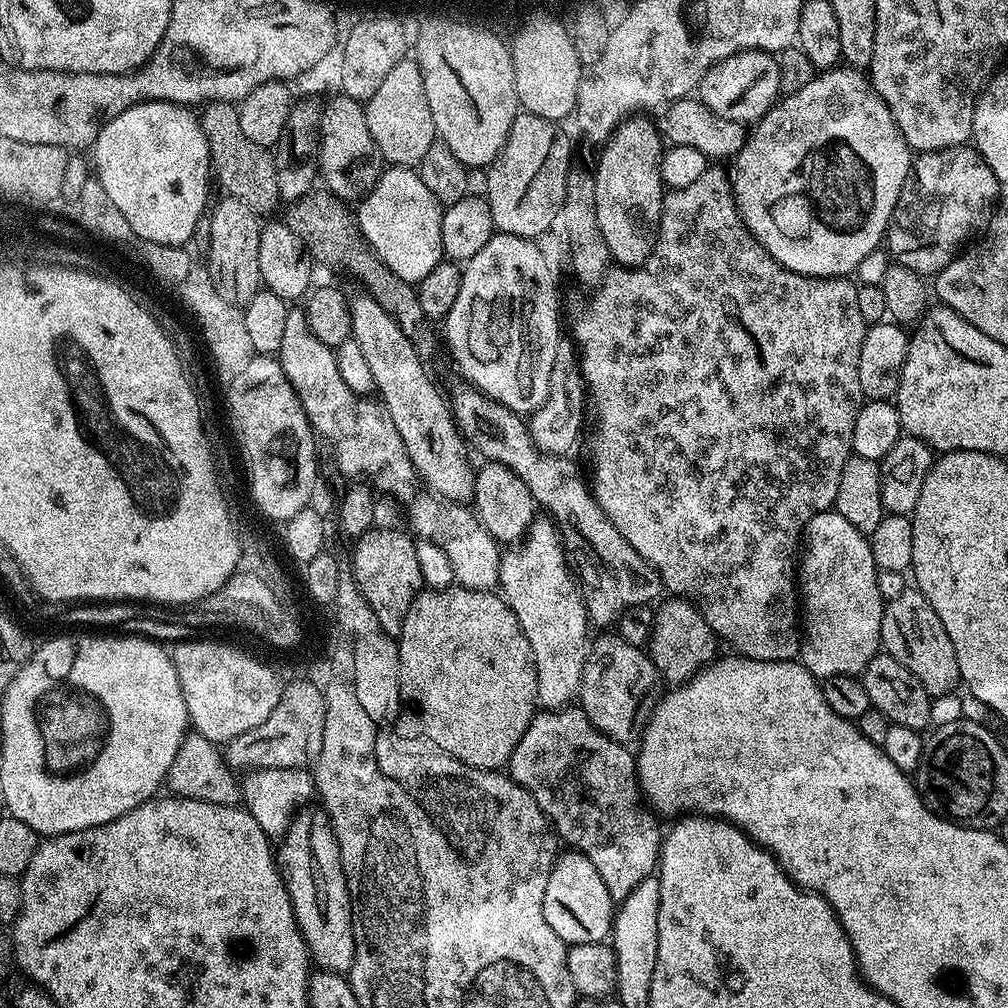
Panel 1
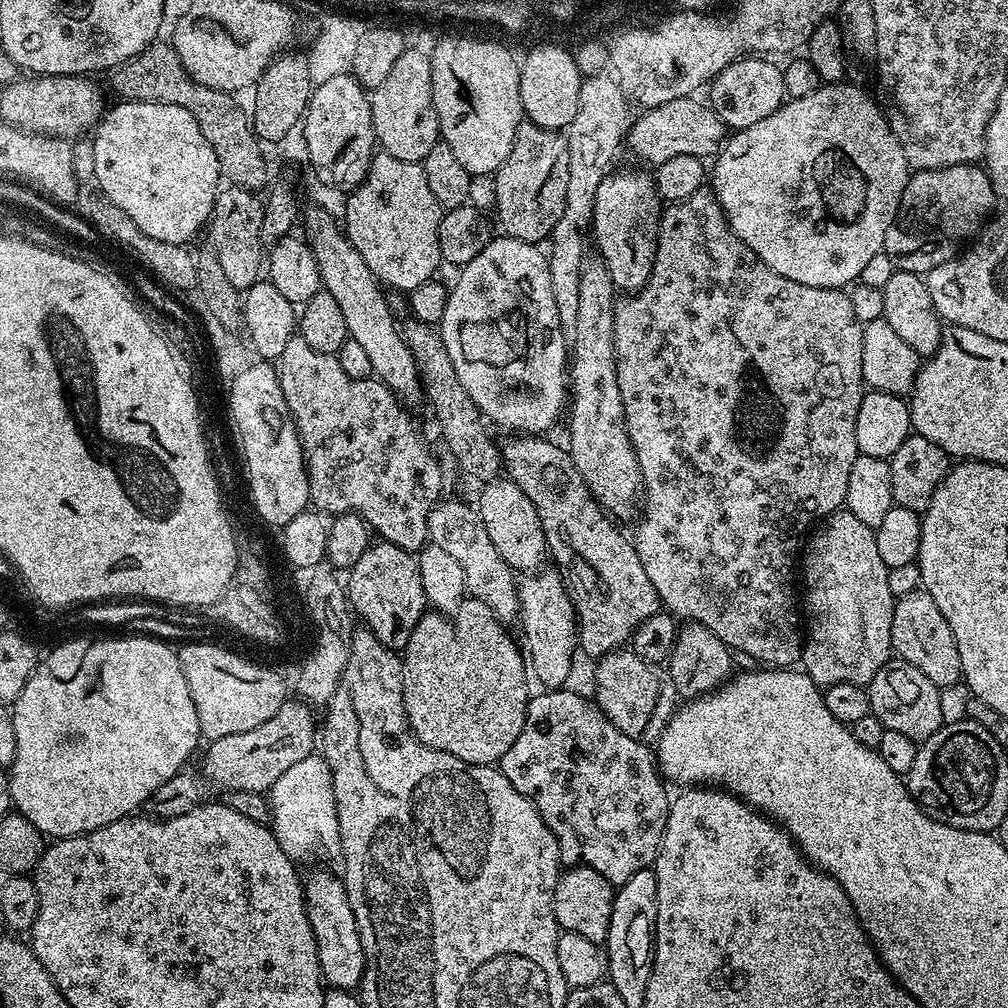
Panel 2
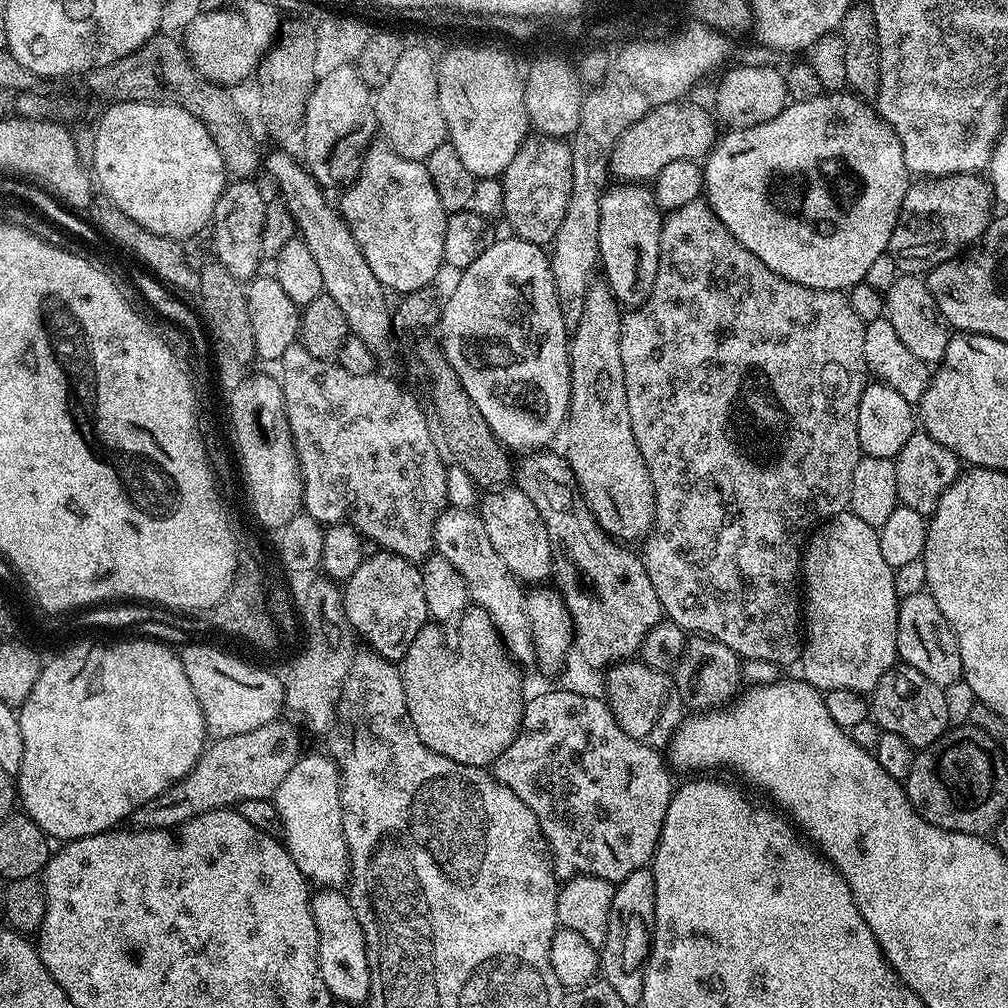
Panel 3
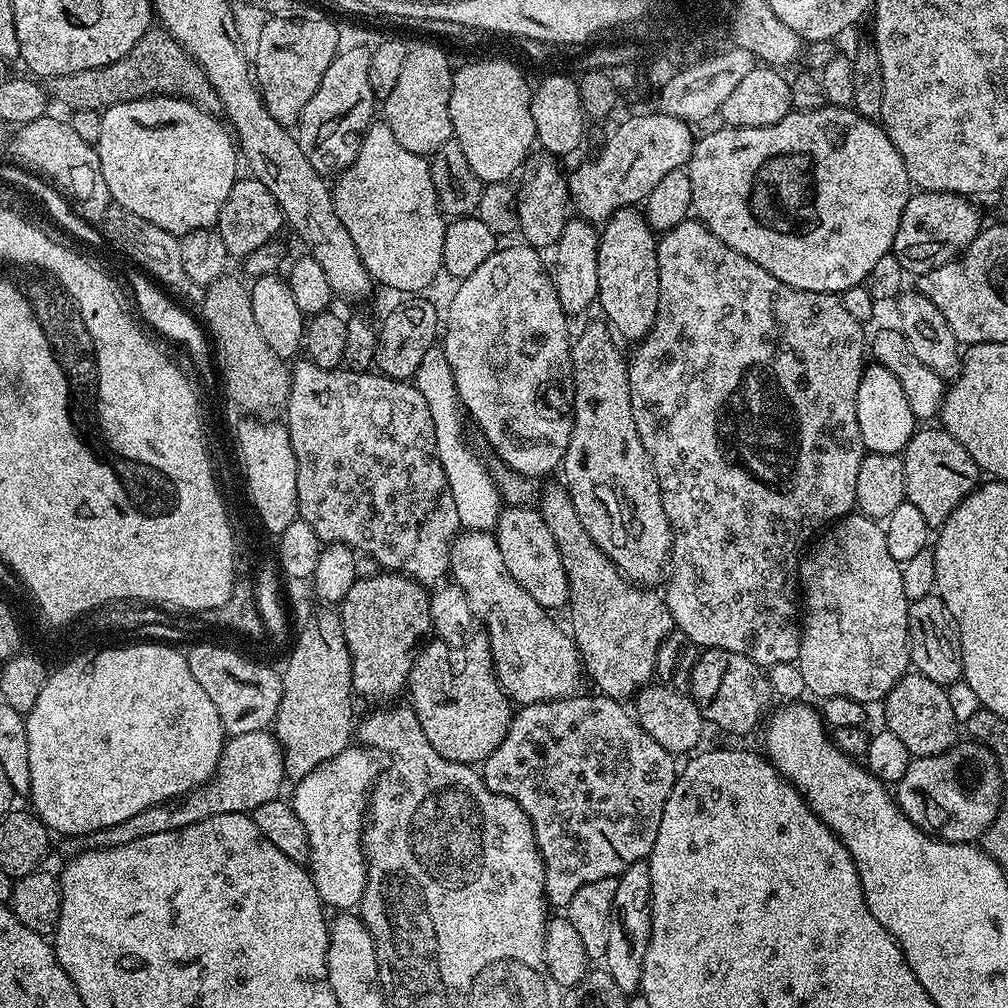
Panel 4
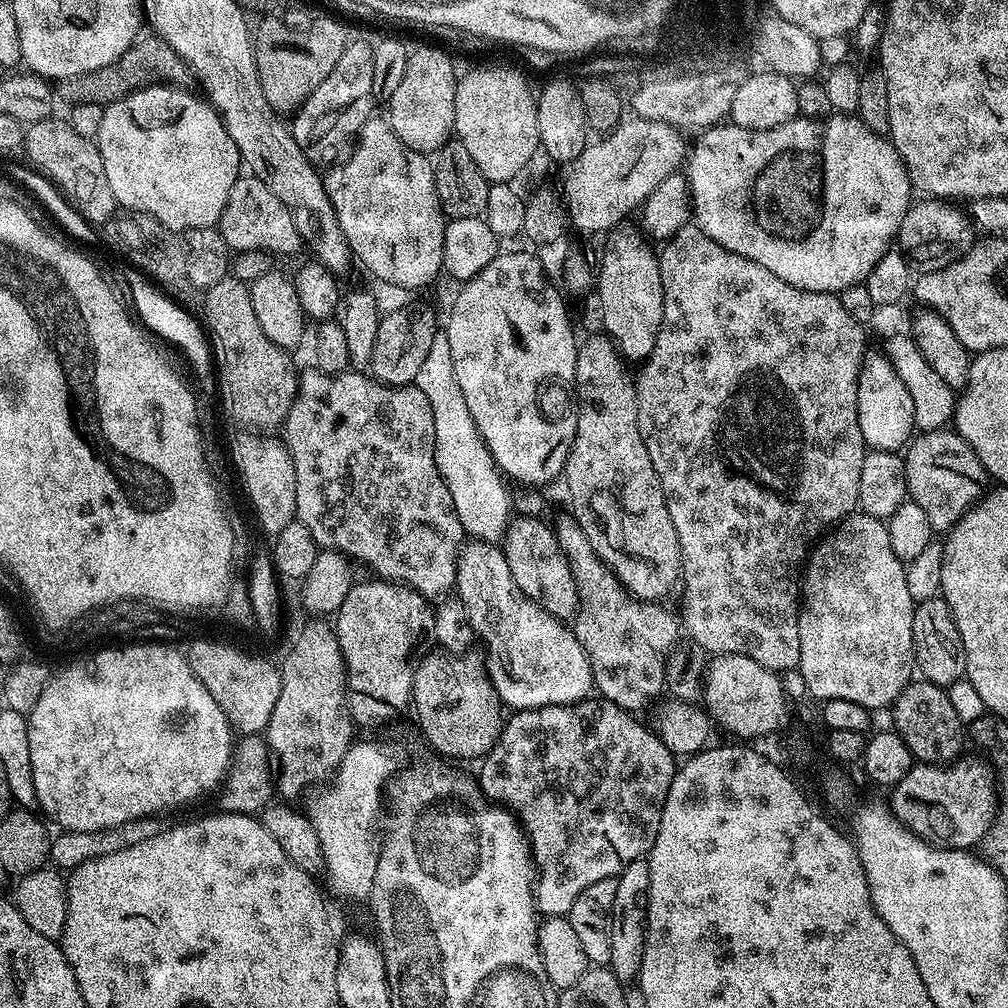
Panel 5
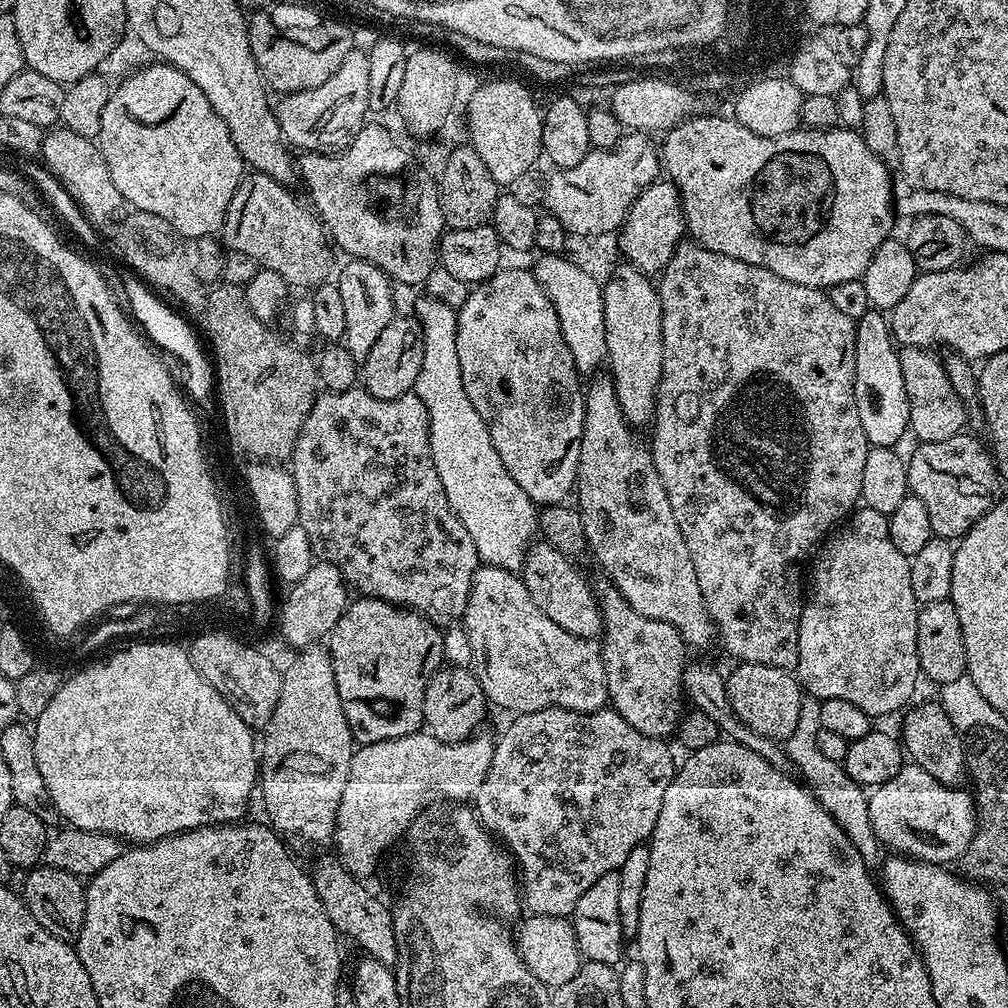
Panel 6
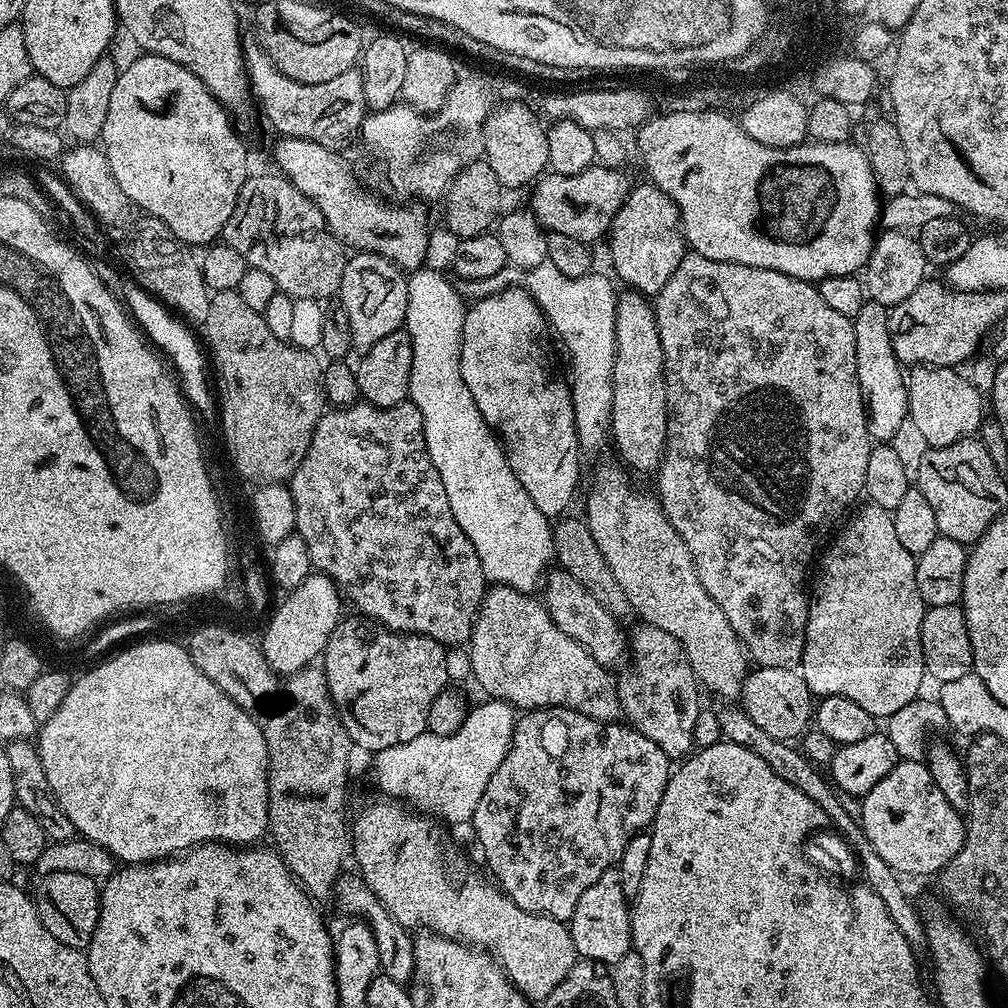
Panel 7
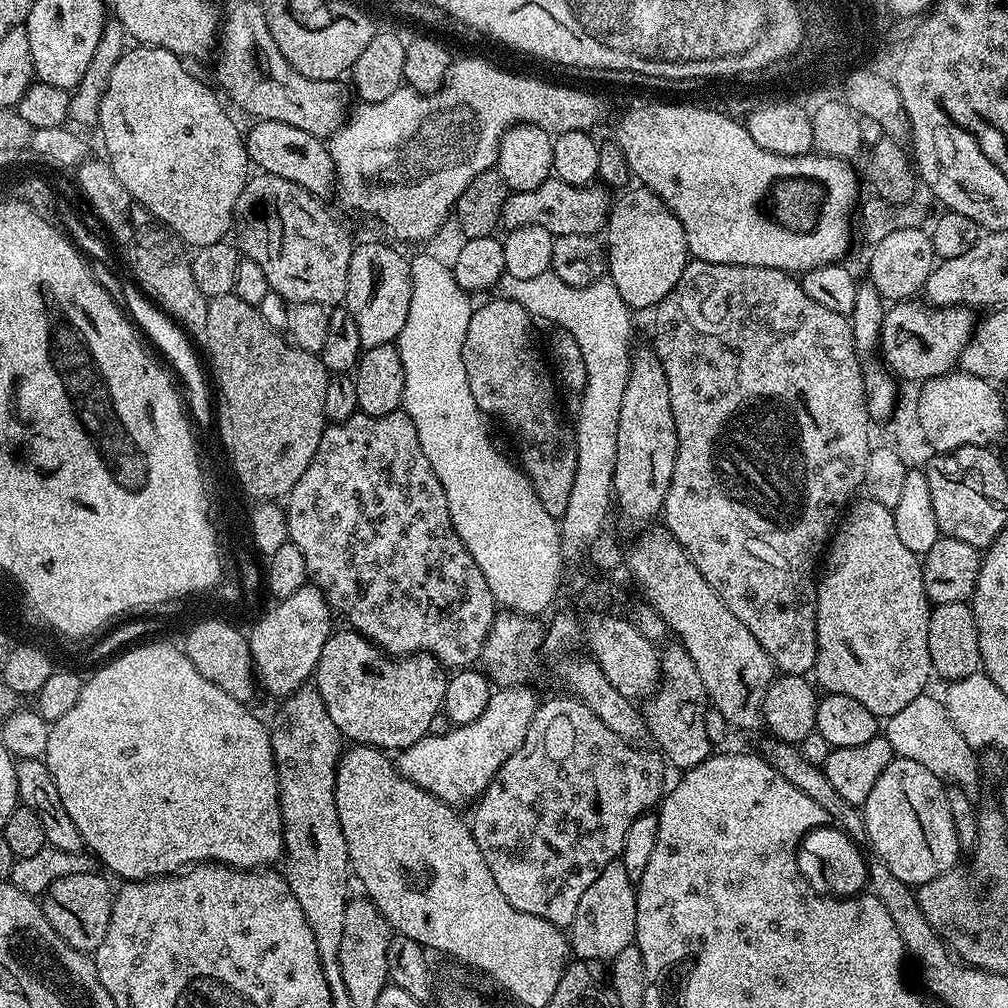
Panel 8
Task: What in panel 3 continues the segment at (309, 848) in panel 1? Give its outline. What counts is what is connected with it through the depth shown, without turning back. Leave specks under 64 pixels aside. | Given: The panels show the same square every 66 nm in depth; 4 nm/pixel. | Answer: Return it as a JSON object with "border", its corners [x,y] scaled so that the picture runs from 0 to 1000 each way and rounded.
{"border":[[[317,883],[311,888],[310,906],[315,919],[317,965],[319,974],[323,974],[323,982],[327,982],[330,993],[360,997],[369,986],[367,954],[363,931],[359,927],[359,919],[355,919],[355,907],[351,907],[349,894],[340,884]]]}

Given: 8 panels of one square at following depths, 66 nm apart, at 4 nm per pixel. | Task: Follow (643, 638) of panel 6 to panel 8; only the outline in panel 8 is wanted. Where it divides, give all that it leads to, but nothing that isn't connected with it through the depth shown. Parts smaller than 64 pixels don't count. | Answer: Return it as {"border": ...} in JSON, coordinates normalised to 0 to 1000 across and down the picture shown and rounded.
{"border":[[[667,637],[663,644],[655,647],[655,669],[657,674],[650,684],[649,689],[638,695],[638,712],[643,721],[645,734],[652,738],[650,741],[657,747],[658,753],[666,761],[668,758],[669,761],[675,762],[674,764],[682,764],[692,760],[700,751],[707,749],[708,739],[704,736],[704,732],[700,732],[700,708],[704,701],[704,695],[696,681],[696,673],[692,673],[692,661],[688,661],[688,653],[685,653],[685,649],[679,644],[678,639]]]}

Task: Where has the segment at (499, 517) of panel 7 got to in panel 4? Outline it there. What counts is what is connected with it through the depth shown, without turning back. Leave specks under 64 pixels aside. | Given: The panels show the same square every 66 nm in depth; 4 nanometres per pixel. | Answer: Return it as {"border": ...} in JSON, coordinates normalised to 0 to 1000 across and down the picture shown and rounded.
{"border":[[[431,343],[427,347],[423,347],[423,352],[419,355],[419,360],[415,362],[411,380],[415,391],[419,391],[419,395],[423,395],[423,403],[427,403],[427,411],[431,415],[433,453],[435,453],[440,463],[443,480],[446,482],[447,489],[450,492],[450,500],[453,503],[457,521],[467,527],[485,527],[489,525],[498,507],[496,489],[489,480],[488,472],[485,471],[483,466],[483,461],[478,459],[478,456],[476,460],[475,454],[468,449],[467,442],[460,438],[460,417],[462,421],[462,413],[458,408],[456,392],[450,379],[450,367],[446,367],[446,359],[442,359],[442,351],[439,344]]]}

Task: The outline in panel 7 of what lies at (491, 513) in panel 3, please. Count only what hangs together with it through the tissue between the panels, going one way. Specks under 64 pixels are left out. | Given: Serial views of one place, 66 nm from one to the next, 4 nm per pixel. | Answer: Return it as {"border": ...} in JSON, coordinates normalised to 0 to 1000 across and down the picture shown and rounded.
{"border":[[[559,565],[551,566],[545,566],[539,576],[538,598],[546,609],[546,613],[554,621],[554,625],[558,625],[558,629],[572,635],[597,660],[608,661],[607,659],[613,658],[618,651],[620,654],[625,639],[621,634],[621,627],[615,624],[618,622],[613,618],[611,612],[606,611],[585,589],[585,586],[573,577],[572,573]]]}

